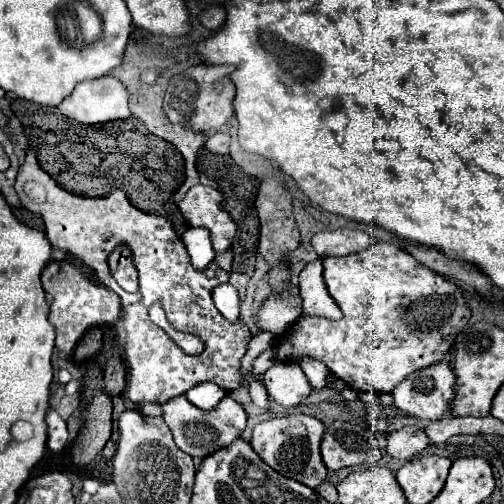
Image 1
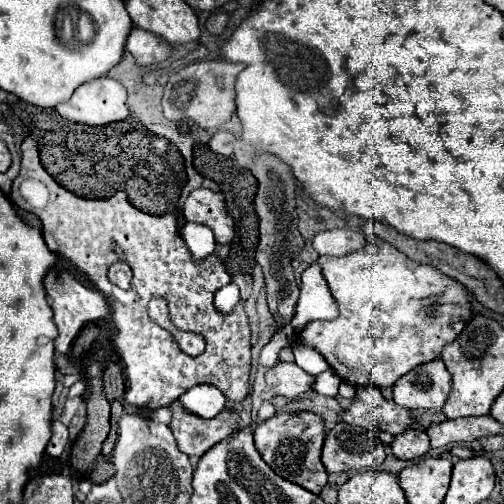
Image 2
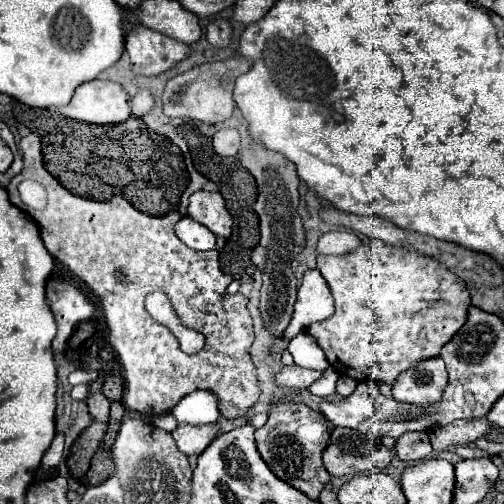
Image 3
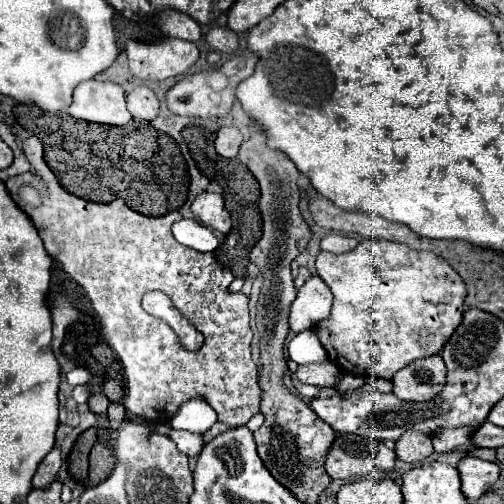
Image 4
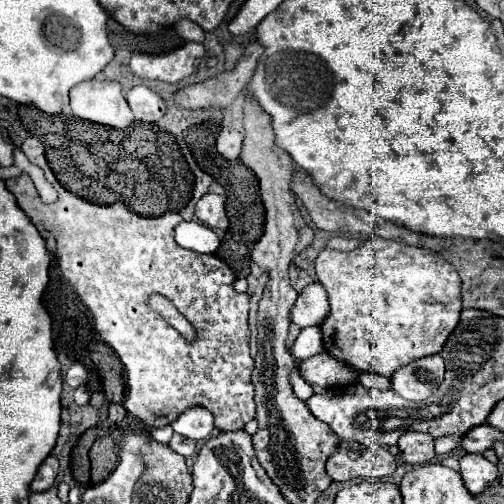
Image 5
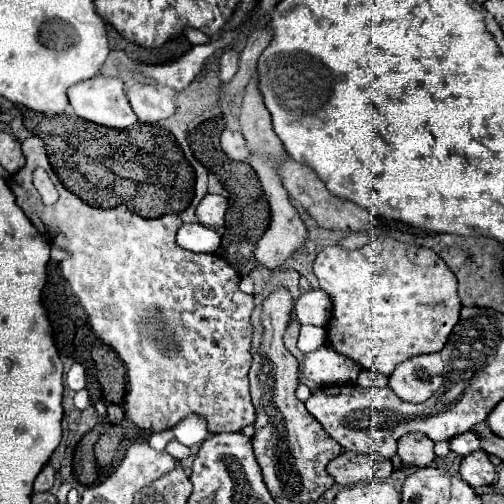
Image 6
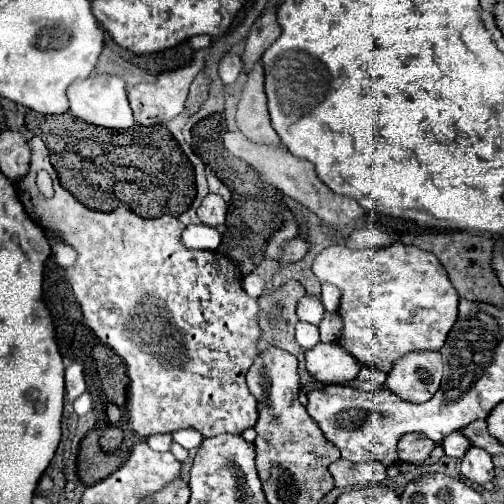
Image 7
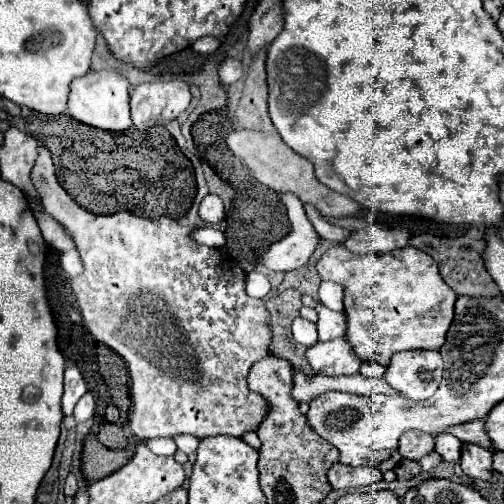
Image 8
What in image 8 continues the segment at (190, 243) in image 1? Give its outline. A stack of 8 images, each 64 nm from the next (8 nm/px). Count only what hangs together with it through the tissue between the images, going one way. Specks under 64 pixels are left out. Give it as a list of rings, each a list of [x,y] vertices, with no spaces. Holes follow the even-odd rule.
[[[204,226],[204,228],[198,228],[192,232],[192,238],[204,246],[210,246],[210,248],[220,248],[226,244],[226,236],[224,232],[220,232],[218,228],[212,228],[212,226]]]

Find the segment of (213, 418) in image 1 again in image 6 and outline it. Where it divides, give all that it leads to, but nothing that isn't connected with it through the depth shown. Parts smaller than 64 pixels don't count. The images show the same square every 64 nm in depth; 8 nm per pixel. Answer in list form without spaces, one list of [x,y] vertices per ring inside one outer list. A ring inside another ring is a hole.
[[[170,440],[168,446],[166,446],[166,452],[172,454],[176,460],[184,460],[190,456],[190,448],[184,448],[178,440]]]

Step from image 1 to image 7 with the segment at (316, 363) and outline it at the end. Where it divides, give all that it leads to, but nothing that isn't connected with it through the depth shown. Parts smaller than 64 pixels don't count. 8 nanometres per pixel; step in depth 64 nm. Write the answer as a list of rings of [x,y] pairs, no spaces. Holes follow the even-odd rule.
[[[296,322],[296,342],[302,348],[310,350],[318,344],[318,340],[320,340],[318,338],[318,326],[312,326],[308,322]]]

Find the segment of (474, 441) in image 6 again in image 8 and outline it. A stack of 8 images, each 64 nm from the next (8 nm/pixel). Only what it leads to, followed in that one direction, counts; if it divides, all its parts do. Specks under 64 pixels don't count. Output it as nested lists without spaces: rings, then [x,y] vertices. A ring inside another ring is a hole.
[[[452,434],[436,436],[434,452],[438,452],[444,462],[458,462],[460,460],[460,448],[462,448],[462,442],[456,440],[456,436],[452,436]]]

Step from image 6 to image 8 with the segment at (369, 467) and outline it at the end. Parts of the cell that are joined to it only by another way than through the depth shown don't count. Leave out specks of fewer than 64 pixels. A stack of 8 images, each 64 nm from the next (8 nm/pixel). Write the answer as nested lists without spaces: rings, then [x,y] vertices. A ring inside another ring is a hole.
[[[334,464],[328,470],[328,482],[334,490],[350,490],[364,488],[382,480],[382,472],[376,468],[348,468],[344,464]]]

